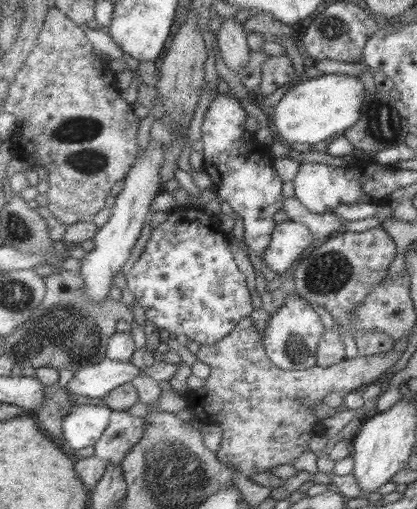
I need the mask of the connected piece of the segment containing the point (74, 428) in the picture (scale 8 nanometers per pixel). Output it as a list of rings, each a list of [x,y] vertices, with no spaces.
[[[104,404],[72,405],[61,423],[64,448],[73,452],[82,447],[93,446],[108,425],[111,412]]]

